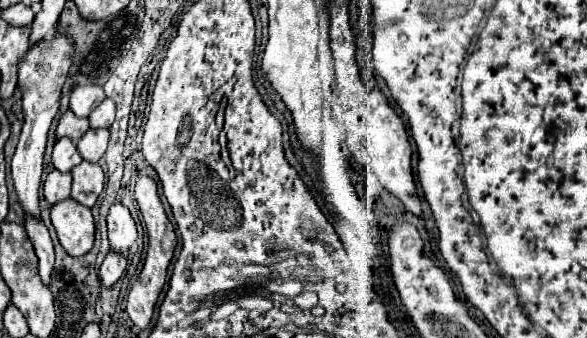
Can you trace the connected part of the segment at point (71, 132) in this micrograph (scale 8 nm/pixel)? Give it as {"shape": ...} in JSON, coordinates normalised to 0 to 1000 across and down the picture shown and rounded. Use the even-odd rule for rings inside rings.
{"shape":[[[114,325],[104,343],[104,355],[101,355],[101,373],[94,385],[94,402],[97,408],[114,402],[114,408],[121,408],[121,414],[131,420],[148,385],[152,385],[152,355],[148,349],[131,349],[121,325]]]}

